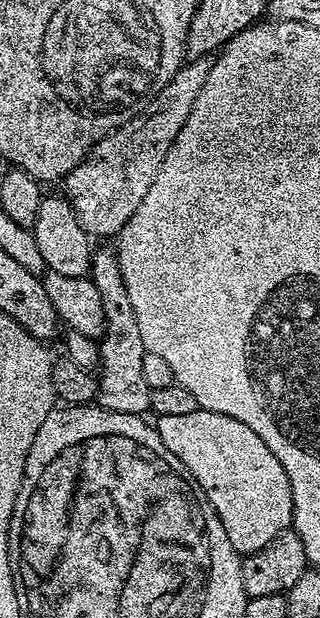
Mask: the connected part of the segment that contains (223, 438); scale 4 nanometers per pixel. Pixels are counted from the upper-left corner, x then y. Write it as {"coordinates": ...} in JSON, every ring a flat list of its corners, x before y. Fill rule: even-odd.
{"coordinates":[[209,409,161,415,154,423,160,440,190,469,226,529,232,550,251,557,271,547,292,523,292,480,282,461,250,425]]}

